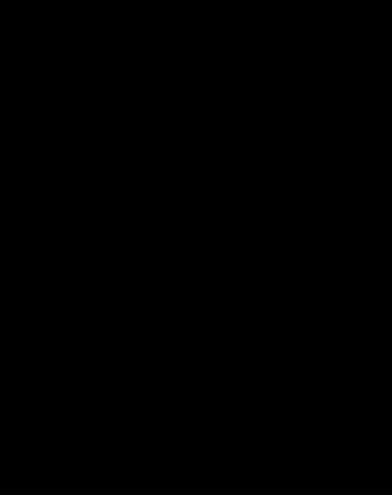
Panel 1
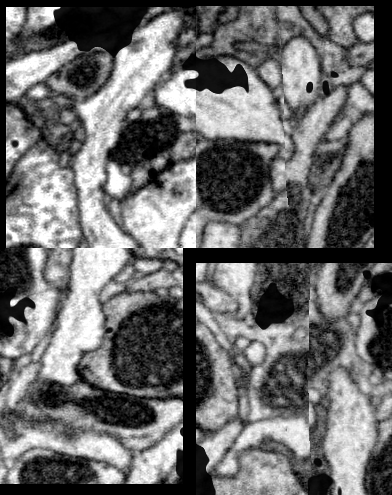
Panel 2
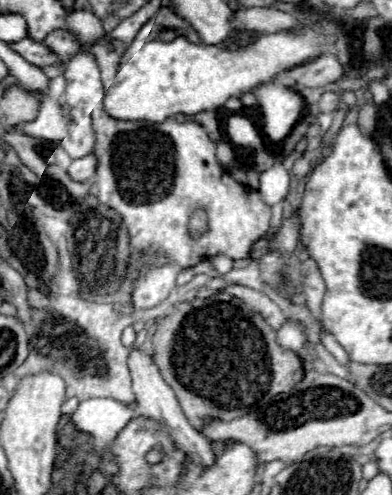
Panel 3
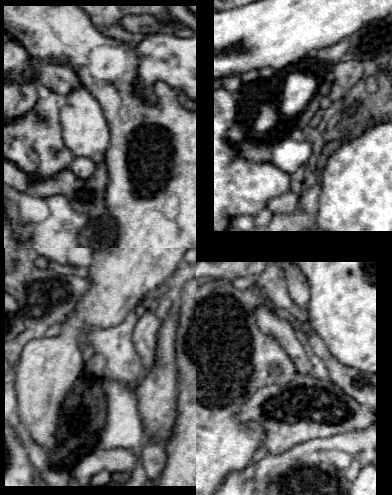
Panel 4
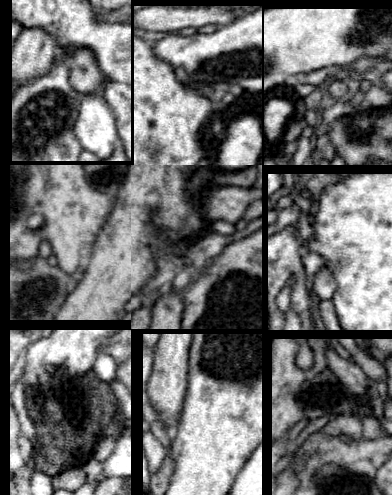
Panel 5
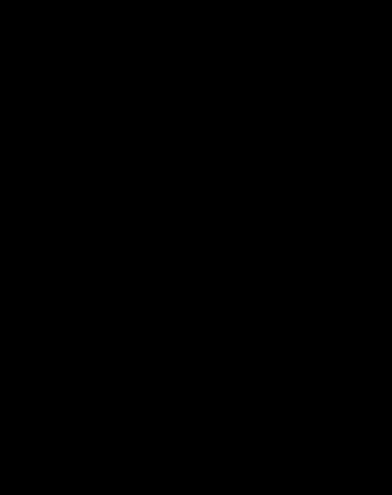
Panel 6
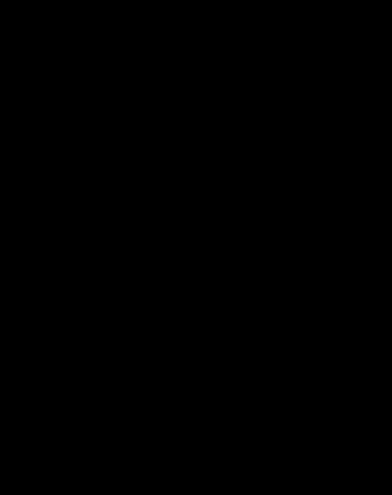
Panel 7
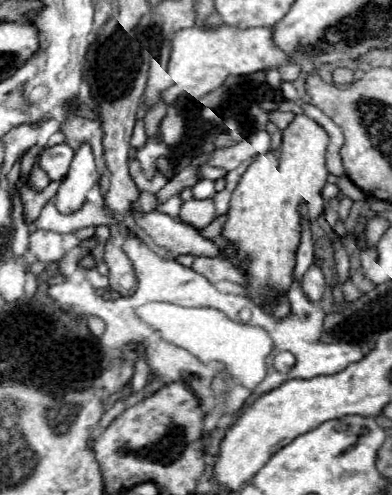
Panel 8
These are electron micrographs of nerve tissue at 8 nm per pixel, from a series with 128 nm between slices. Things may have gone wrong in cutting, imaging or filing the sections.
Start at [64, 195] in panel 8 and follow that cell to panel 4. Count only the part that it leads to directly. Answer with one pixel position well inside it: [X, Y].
[85, 132]

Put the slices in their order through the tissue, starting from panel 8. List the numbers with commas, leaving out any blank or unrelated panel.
8, 5, 4, 3, 2

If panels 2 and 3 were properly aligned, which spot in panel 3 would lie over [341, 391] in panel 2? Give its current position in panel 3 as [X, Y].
[41, 406]

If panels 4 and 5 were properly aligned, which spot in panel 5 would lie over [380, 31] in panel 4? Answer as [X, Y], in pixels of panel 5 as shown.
[365, 57]

